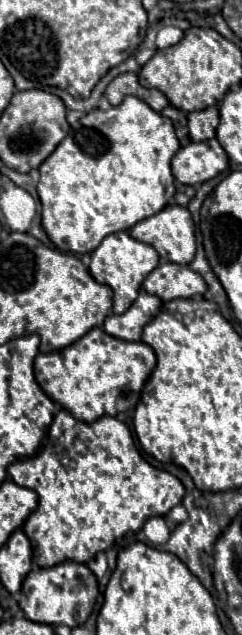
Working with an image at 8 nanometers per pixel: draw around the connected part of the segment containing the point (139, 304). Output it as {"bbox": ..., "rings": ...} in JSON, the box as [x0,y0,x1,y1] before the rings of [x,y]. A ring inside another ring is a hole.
{"bbox":[105,291,161,341],"rings":[[[139,291],[139,297],[133,301],[133,305],[121,313],[121,315],[109,315],[105,319],[105,333],[117,339],[125,341],[139,341],[143,327],[155,317],[155,313],[161,307],[161,299],[155,295],[149,295],[147,291]]]}

